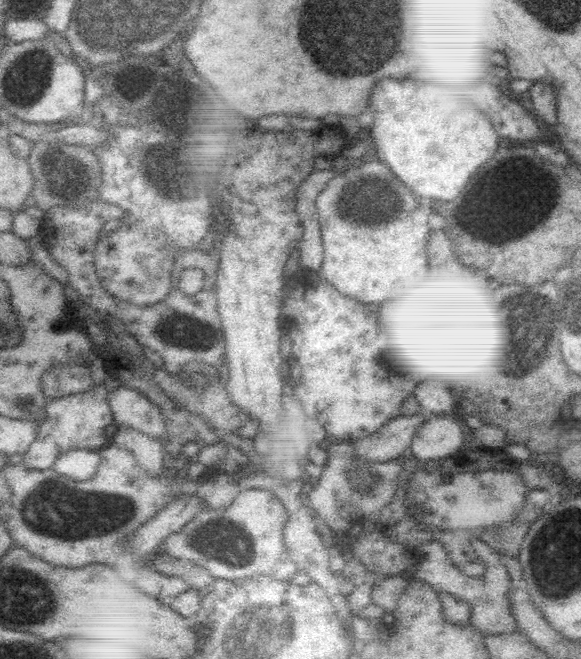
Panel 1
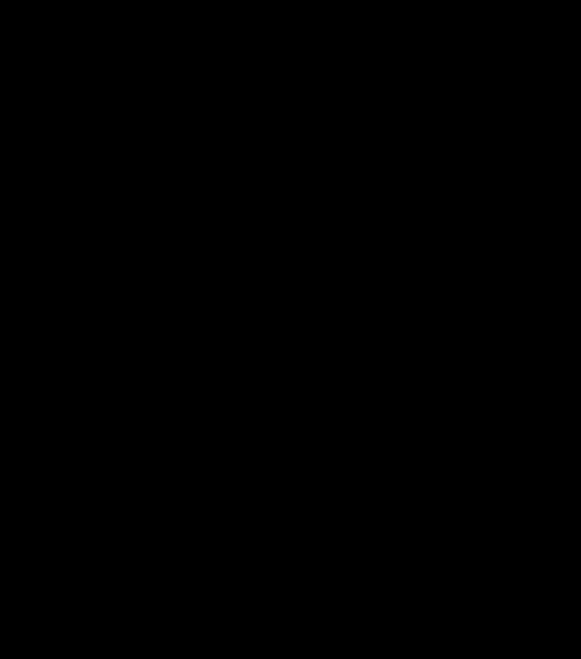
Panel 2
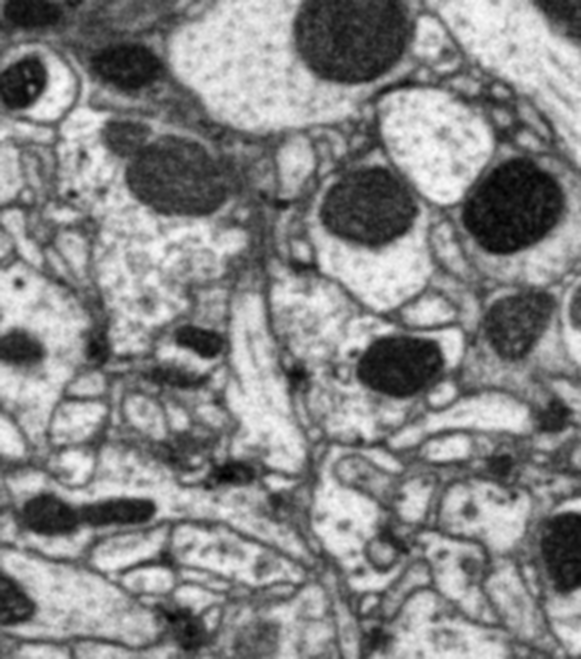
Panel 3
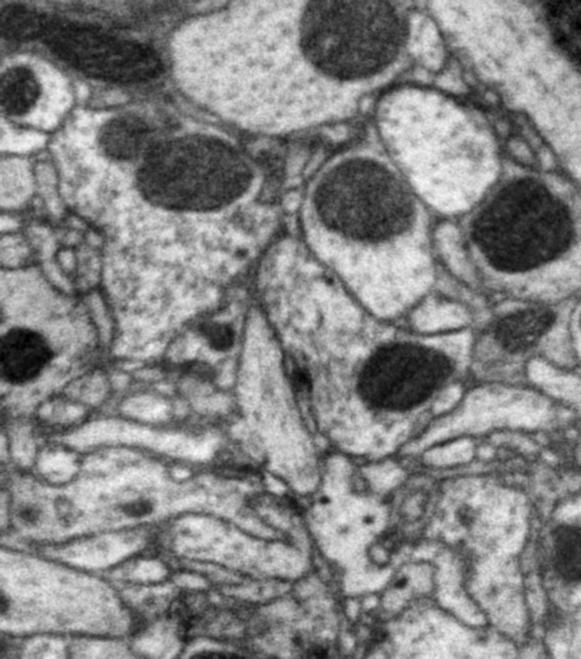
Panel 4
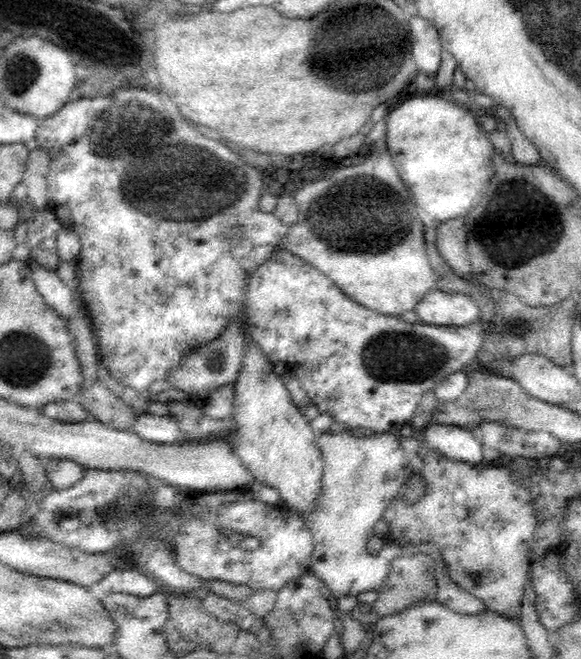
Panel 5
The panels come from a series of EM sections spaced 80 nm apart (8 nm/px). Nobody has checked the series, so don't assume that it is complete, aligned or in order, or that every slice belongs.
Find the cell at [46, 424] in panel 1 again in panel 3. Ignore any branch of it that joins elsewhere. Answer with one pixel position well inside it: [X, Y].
[75, 421]

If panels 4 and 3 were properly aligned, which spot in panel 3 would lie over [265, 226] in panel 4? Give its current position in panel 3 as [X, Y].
[259, 241]

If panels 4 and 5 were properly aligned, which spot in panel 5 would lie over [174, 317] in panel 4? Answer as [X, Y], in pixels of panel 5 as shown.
[162, 334]

